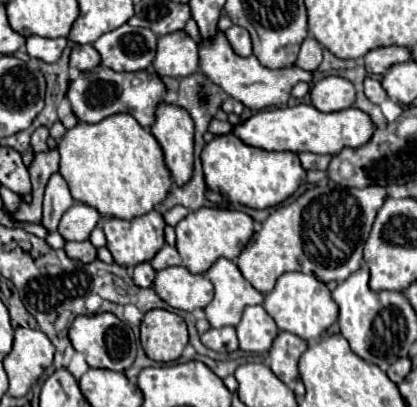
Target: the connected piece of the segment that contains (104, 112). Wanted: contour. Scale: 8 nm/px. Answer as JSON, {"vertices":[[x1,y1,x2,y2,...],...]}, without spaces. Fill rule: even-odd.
{"vertices":[[94,67,90,71,80,73,68,87,68,101,72,105,74,115,84,123,98,123,116,113,130,113,144,129,150,129,154,123,158,103,164,103,166,85,154,71,136,71,136,73,118,73,110,71,110,67]]}

